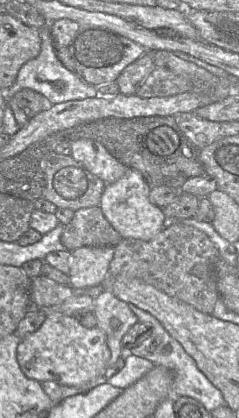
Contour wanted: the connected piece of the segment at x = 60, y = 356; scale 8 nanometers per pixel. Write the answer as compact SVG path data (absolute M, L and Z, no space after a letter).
M48 313L40 328L22 338L17 347L17 360L25 376L40 383L54 381L83 391L98 385L110 356L106 335L100 328L86 328L74 316L62 313Z

